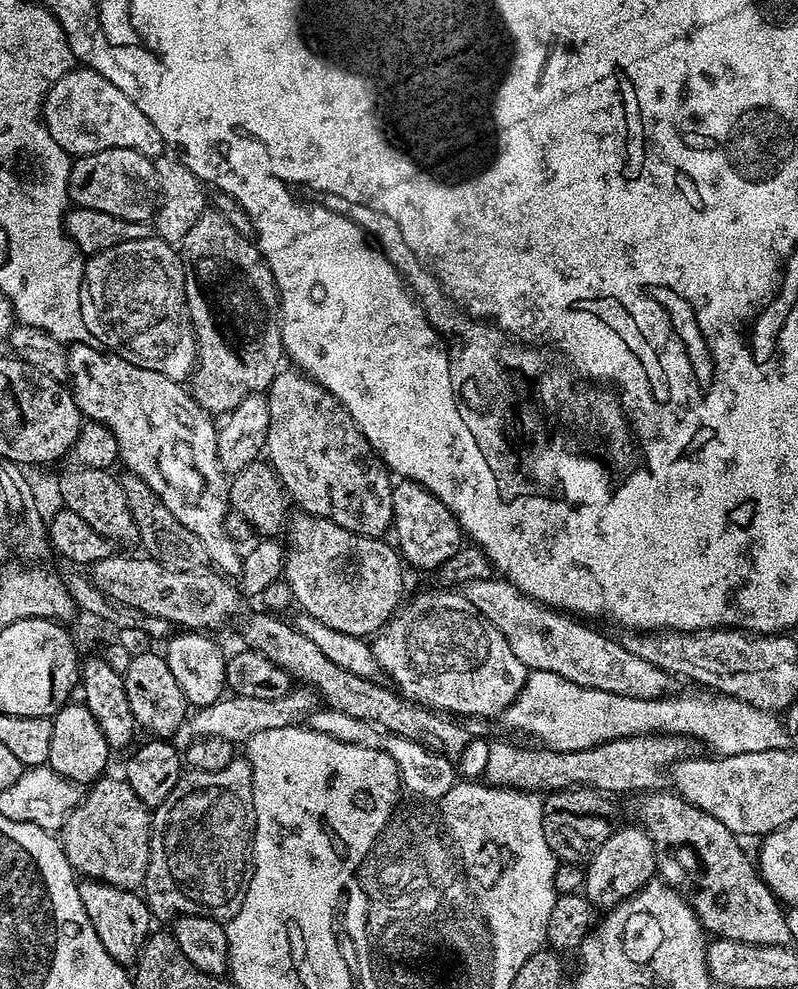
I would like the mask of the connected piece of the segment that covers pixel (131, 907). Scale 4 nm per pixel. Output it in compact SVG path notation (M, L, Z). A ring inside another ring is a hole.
M99 882L80 884L82 906L86 906L86 918L90 918L90 926L94 926L94 934L98 934L98 942L106 946L106 954L114 958L114 962L125 966L135 965L140 957L144 941L153 931L154 917L148 908L143 895L127 888L115 888Z

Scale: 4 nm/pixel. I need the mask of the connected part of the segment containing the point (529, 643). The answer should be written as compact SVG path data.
M491 578L471 581L463 585L462 594L470 602L470 606L474 606L474 610L478 610L478 614L482 614L482 618L489 620L498 630L498 634L502 634L502 638L506 638L506 646L510 646L510 650L514 650L514 658L518 658L518 662L522 662L525 668L533 672L558 674L583 688L602 690L606 694L618 694L626 698L659 700L667 697L673 691L673 677L658 670L658 666L650 666L650 662L638 658L638 654L630 654L617 639L610 640L602 633L578 624L574 621L577 619L571 615L555 608L549 608L547 604L539 604L538 601L531 600L525 592L518 591L506 579Z

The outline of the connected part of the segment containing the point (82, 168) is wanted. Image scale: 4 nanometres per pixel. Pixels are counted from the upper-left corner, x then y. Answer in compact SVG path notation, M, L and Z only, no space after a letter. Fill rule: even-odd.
M133 148L98 150L94 154L75 157L70 170L68 199L77 208L102 210L114 218L135 224L151 221L156 214L158 185L153 157L143 156Z

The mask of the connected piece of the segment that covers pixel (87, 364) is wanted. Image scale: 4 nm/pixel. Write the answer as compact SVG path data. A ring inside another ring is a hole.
M95 343L73 344L67 349L68 380L80 408L81 417L96 421L109 428L117 440L119 463L127 471L138 474L162 502L166 502L170 514L186 526L198 538L202 538L202 546L206 546L209 565L219 570L225 577L239 577L242 552L236 548L237 541L226 530L224 520L230 511L228 506L229 477L218 462L218 442L216 441L217 425L212 424L213 417L198 407L191 391L181 381L166 378L166 374L158 374L154 370L146 370L142 366L134 366L120 356L113 356L101 350Z

